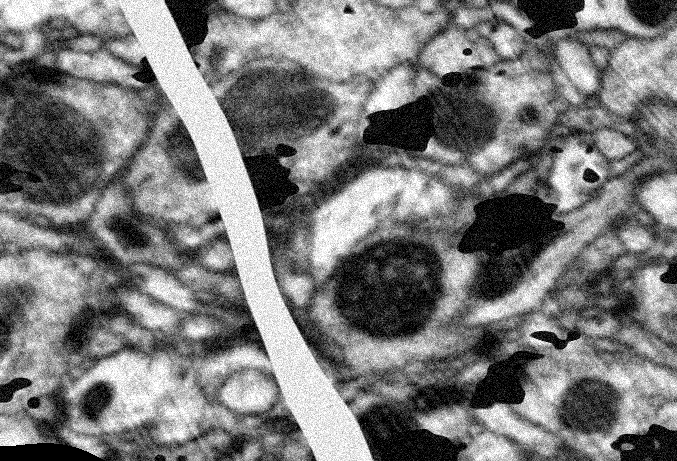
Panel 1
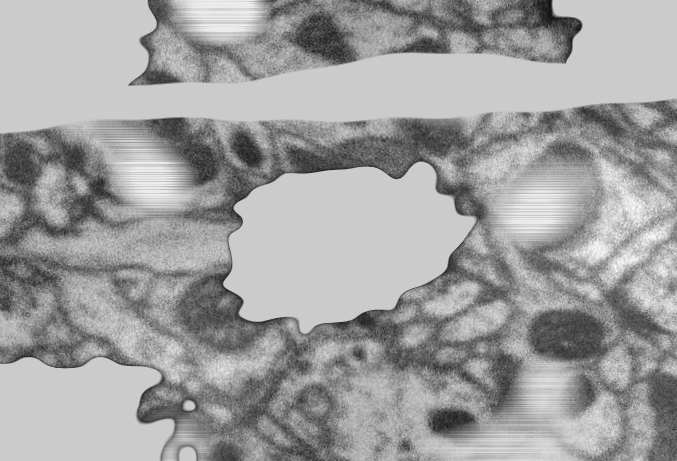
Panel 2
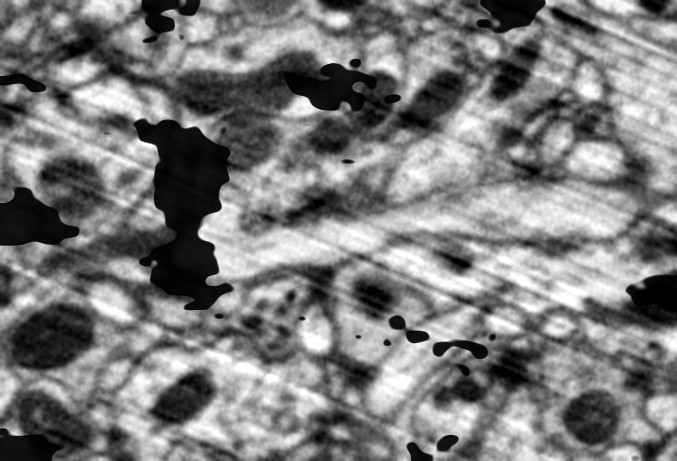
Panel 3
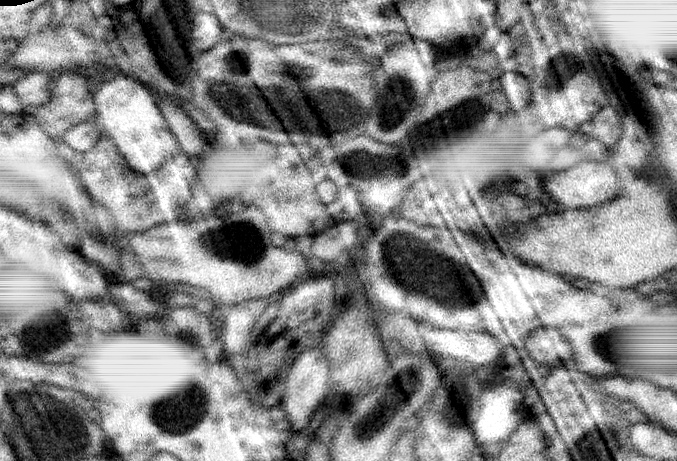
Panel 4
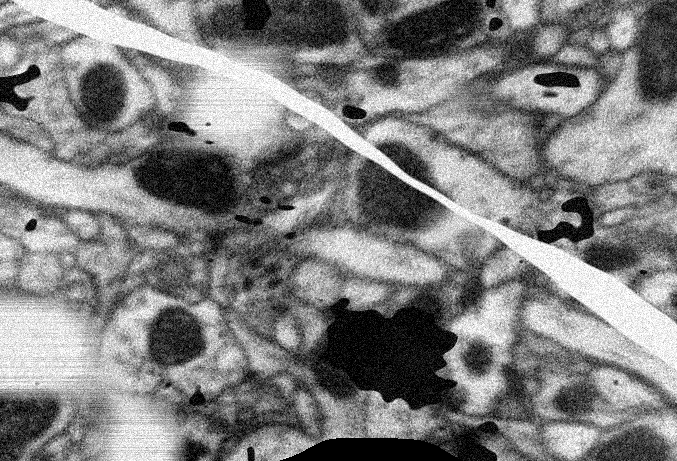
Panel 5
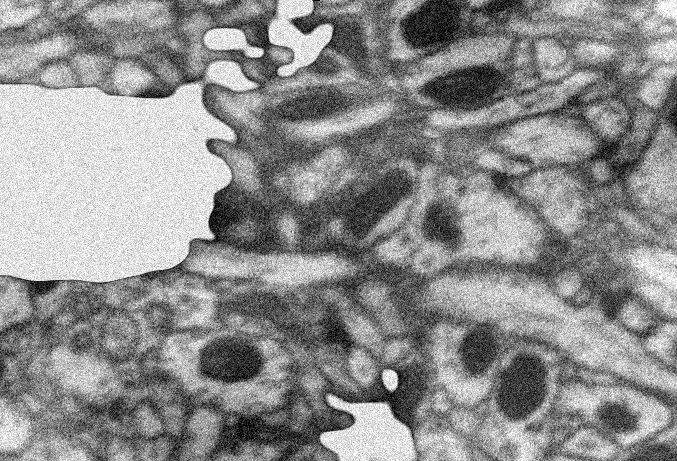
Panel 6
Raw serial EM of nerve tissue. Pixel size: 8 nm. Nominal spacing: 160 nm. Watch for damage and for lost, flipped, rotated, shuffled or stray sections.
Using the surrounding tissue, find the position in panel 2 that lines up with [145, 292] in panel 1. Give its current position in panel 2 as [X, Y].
[452, 321]

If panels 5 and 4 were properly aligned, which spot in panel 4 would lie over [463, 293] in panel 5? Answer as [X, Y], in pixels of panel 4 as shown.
[497, 357]

